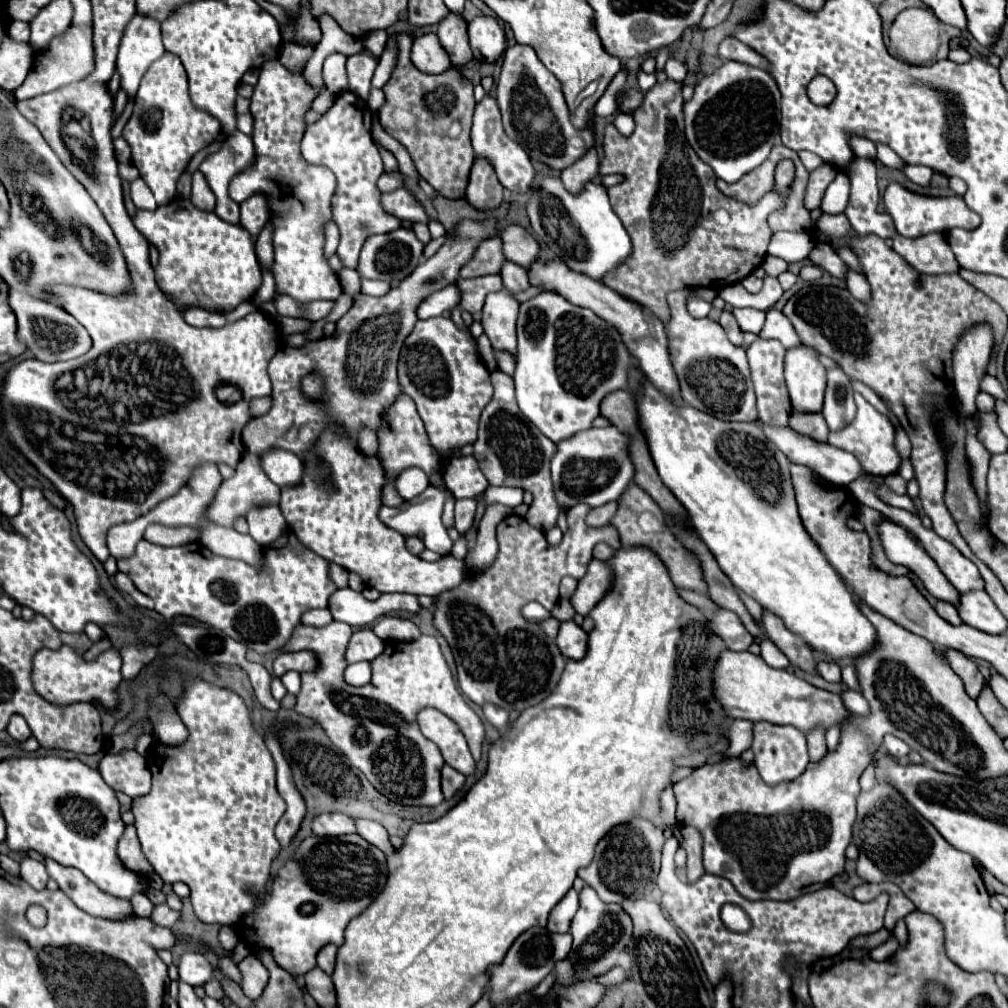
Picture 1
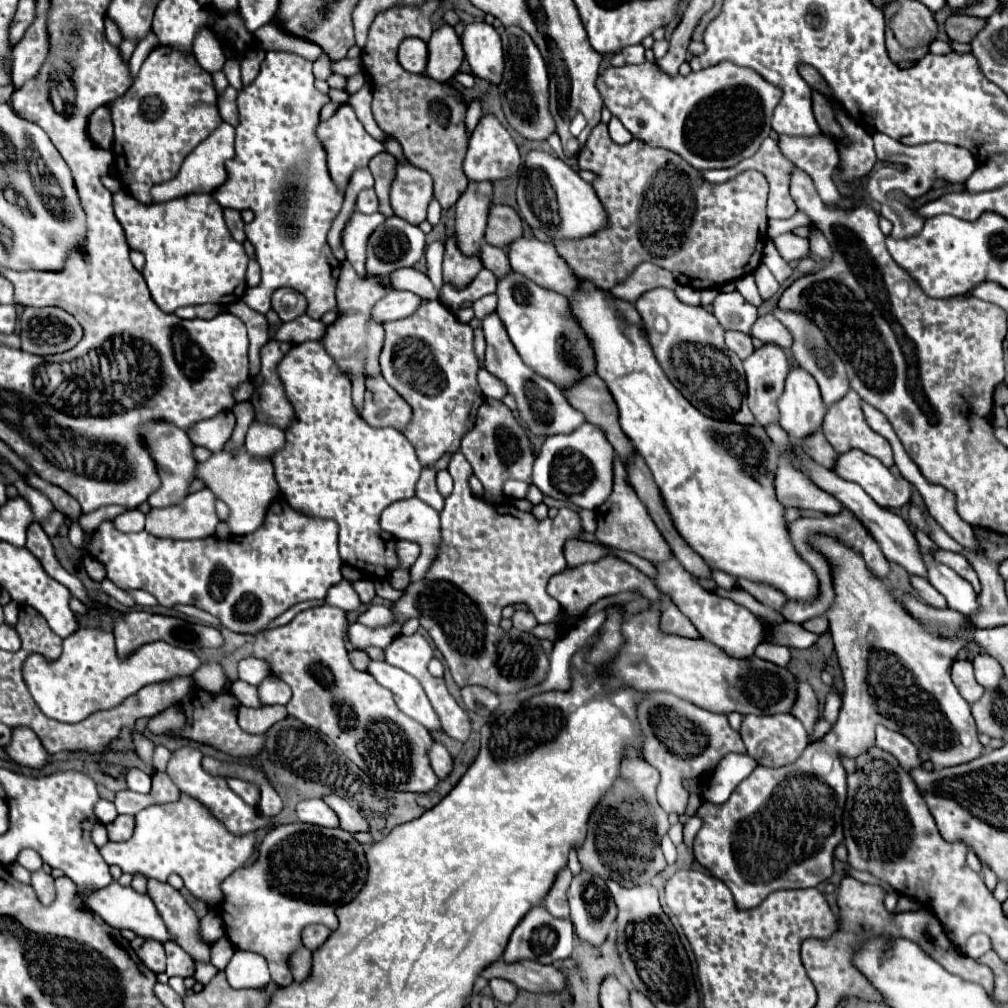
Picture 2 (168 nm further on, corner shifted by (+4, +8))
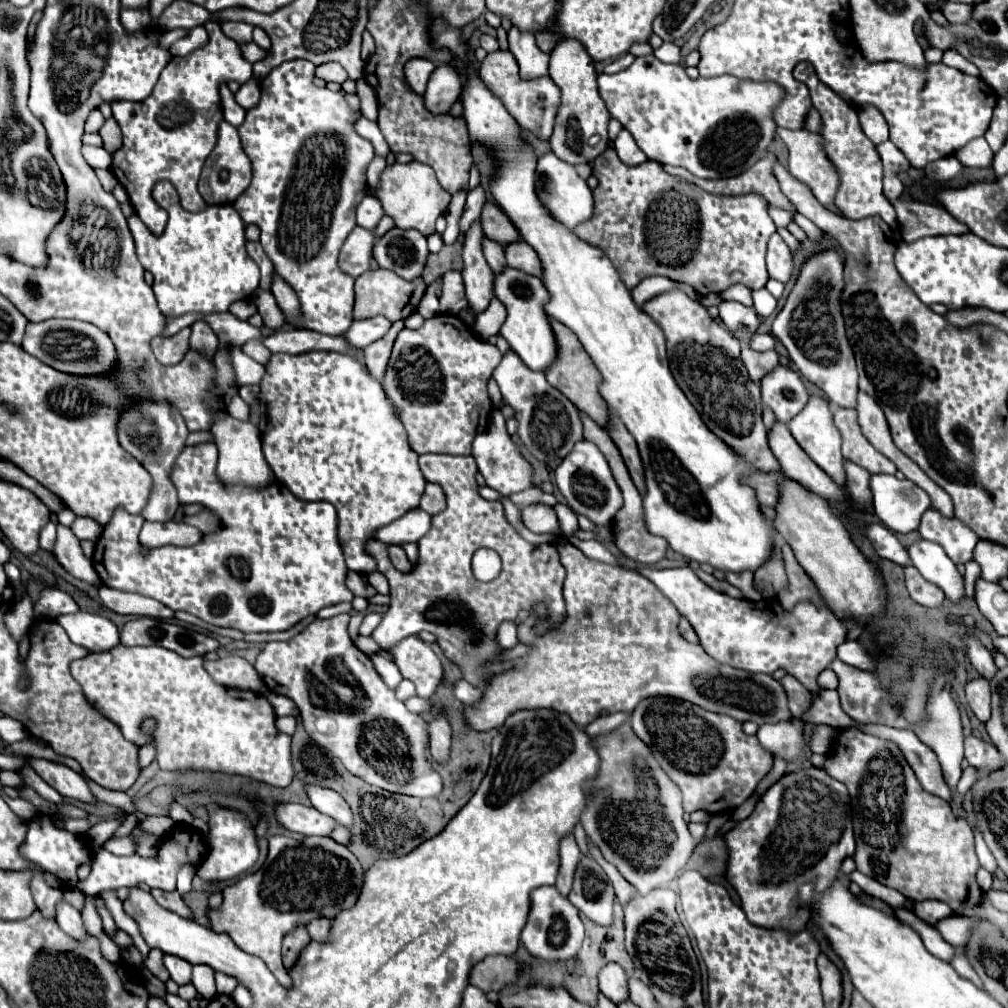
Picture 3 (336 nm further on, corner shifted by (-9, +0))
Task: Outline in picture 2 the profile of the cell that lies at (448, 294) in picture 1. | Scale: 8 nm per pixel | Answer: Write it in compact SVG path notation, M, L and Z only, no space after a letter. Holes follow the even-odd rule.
M393 291L389 293L389 297L383 297L375 307L373 307L373 317L377 317L377 321L395 321L395 319L403 319L413 315L419 305L423 303L423 299L411 291Z

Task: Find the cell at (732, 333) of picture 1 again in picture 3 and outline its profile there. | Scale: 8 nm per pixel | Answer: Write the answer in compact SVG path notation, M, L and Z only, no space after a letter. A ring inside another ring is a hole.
M742 349L742 363L746 365L746 371L754 383L760 383L762 377L766 377L780 361L776 351L762 351L754 353L752 349Z

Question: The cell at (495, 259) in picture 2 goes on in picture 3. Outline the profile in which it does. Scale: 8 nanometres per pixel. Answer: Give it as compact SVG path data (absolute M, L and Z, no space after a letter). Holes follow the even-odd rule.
M488 237L482 239L482 251L484 251L484 257L490 265L490 269L494 273L500 273L504 267L506 267L506 257L504 257L504 247Z

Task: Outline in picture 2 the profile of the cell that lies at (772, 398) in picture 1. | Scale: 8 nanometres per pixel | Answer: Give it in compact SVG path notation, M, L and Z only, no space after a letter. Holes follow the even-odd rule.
M765 343L763 347L755 349L745 361L743 361L745 373L747 373L747 399L749 399L749 409L755 415L755 421L759 425L771 425L779 423L779 407L777 401L783 393L783 383L789 373L789 361L783 353L781 347Z

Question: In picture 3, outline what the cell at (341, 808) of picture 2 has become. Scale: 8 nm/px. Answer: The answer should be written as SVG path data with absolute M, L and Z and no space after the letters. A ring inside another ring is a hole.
M306 785L304 789L306 789L306 795L308 795L314 809L318 809L324 815L330 815L332 819L336 819L336 823L350 827L350 821L352 821L350 807L336 791L318 787L318 785Z

